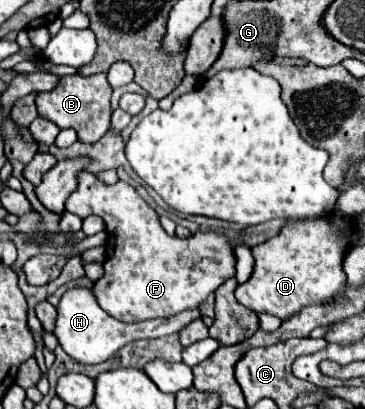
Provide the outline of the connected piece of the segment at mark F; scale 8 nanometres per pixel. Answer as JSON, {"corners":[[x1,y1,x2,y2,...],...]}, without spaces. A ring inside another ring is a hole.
{"corners":[[82,171,78,175,78,187,66,201,66,211,88,217,98,215,106,223,106,261,104,261,104,277,94,283,94,295,104,311,124,323,138,323,156,317,172,317,186,309,198,309,198,305,224,283,226,277,234,277,234,253,232,245,226,237,218,233,194,233,190,239,178,239,176,235,170,237,162,225,156,211,136,193,136,189,124,181,114,185,104,185,96,179,96,175]]}

